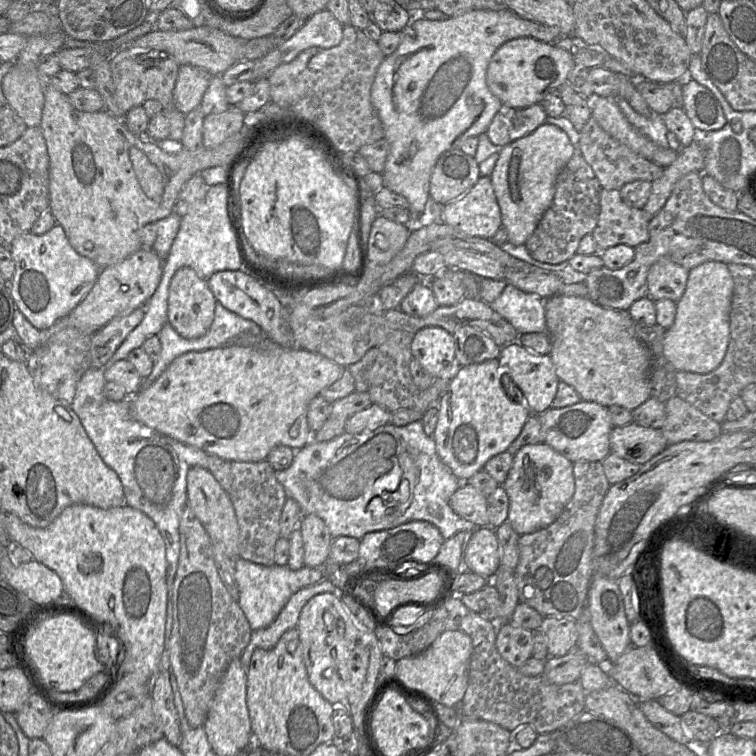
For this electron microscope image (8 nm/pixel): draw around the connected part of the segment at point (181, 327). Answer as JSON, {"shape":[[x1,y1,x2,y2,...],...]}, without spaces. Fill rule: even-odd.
{"shape":[[182,267,174,274,168,299,168,323,184,338,196,339,204,336,210,329,215,316,217,300,206,279,190,267]]}

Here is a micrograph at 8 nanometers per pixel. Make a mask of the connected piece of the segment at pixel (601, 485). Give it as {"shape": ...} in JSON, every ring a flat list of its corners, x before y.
{"shape":[[577,461,573,464,575,491,560,516,549,526,535,532,520,535,519,561,515,569,519,601,537,610,543,617,564,617,577,620,587,604,590,582,594,577,593,548,595,523,611,486,603,468,602,461]]}

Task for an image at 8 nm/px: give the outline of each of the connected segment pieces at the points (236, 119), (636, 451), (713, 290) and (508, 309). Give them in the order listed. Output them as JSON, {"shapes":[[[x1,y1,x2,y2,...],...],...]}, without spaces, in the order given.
{"shapes":[[[230,106,223,113,209,114,203,120,203,146,213,149,239,132,248,116,236,106]],[[635,422,614,427,610,434,611,452,637,464,644,464,661,453,668,442,661,429,641,426]],[[707,261,689,270,685,291,676,302,676,316,663,339,663,354,676,371,706,374,723,361,730,339,734,281,727,264]],[[507,284,491,306,522,335,546,332,545,301,536,294]]]}

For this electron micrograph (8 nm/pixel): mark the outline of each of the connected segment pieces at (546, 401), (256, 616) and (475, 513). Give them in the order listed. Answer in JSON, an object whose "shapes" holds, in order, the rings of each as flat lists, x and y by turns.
{"shapes":[[[516,341,501,347,498,361,501,369,509,373,522,390,532,414,544,413,551,407,560,379,549,354,536,354]],[[237,558,234,567,239,590,237,602,244,612,252,631,268,627,294,593,303,587,316,584,324,578,323,568,308,566,303,566,299,570,291,570,287,565,264,566]],[[468,482,456,490,449,500,452,509,480,527,490,526,487,497]]]}

